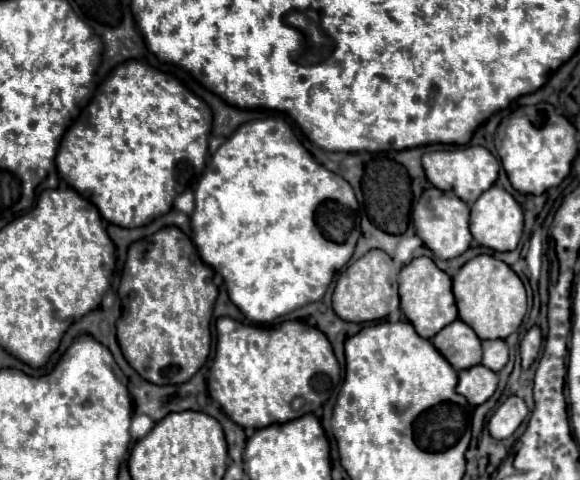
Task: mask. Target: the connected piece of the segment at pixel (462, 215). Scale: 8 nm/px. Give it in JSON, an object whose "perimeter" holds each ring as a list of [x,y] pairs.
{"perimeter":[[[428,188],[422,192],[420,200],[416,202],[412,220],[416,226],[416,234],[424,242],[424,246],[430,248],[436,258],[450,260],[450,258],[464,254],[472,242],[472,234],[468,230],[468,214],[470,214],[468,204],[462,202],[460,198],[456,198],[456,194]]]}

